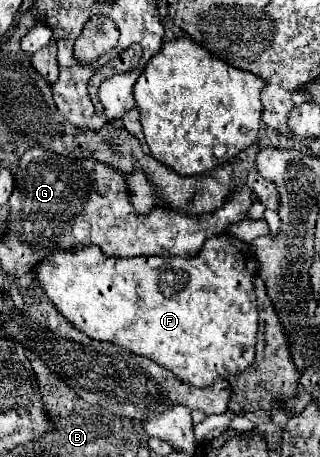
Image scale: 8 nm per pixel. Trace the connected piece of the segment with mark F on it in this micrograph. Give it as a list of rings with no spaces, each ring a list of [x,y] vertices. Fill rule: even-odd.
[[[220,234],[220,236],[212,236],[204,242],[202,250],[194,256],[194,258],[160,258],[160,256],[138,256],[138,258],[116,258],[116,256],[106,256],[100,248],[96,246],[84,246],[78,248],[76,252],[68,252],[68,250],[60,250],[56,254],[52,254],[50,258],[46,258],[38,268],[36,268],[36,280],[40,284],[40,288],[48,294],[48,298],[54,302],[54,306],[62,312],[62,316],[74,324],[78,330],[82,330],[84,334],[88,334],[94,340],[108,340],[114,342],[126,350],[132,350],[140,356],[146,356],[158,364],[162,364],[164,368],[172,370],[174,376],[178,376],[180,380],[194,384],[194,386],[208,386],[214,384],[216,380],[222,378],[230,378],[236,372],[244,372],[252,360],[254,360],[254,346],[256,346],[256,326],[258,326],[258,306],[256,306],[256,294],[254,294],[254,276],[256,276],[256,256],[250,250],[248,242],[238,240],[232,234]]]

